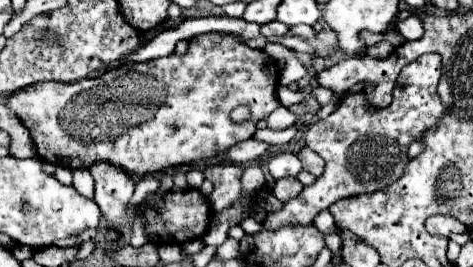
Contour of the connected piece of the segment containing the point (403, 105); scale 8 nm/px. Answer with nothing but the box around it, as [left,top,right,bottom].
[262,55,446,231]

